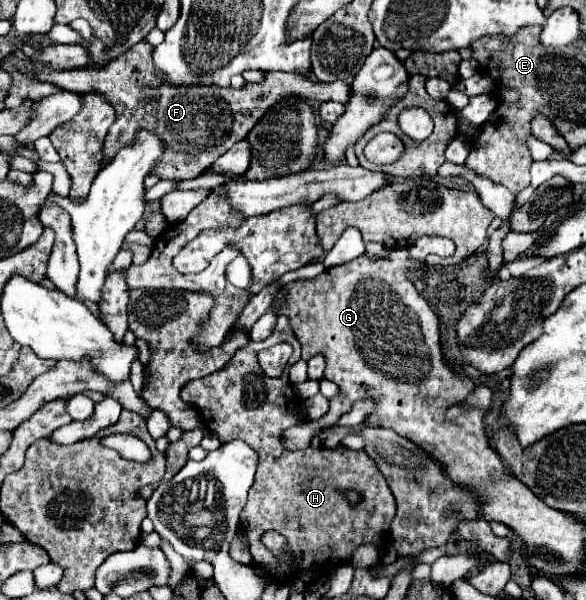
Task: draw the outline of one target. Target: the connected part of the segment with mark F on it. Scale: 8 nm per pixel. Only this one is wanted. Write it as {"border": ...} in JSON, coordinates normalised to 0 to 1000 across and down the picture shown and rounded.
{"border":[[[237,70],[203,97],[196,97],[179,113],[135,113],[135,117],[87,117],[53,103],[56,120],[67,133],[90,137],[111,150],[155,150],[166,147],[179,157],[183,170],[200,187],[200,203],[186,213],[176,237],[172,277],[183,277],[203,247],[227,240],[234,217],[247,213],[254,220],[275,223],[282,233],[282,257],[275,270],[261,280],[261,290],[275,300],[319,300],[343,293],[377,257],[384,257],[401,237],[418,233],[418,223],[439,207],[439,200],[480,163],[503,157],[541,170],[596,170],[599,143],[575,133],[565,140],[531,137],[510,123],[449,120],[442,140],[418,140],[415,147],[377,147],[377,143],[288,143],[278,123],[268,123],[261,110],[261,77],[254,70]]]}

